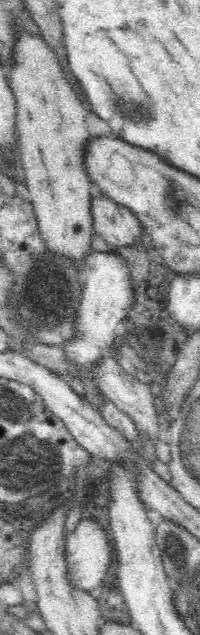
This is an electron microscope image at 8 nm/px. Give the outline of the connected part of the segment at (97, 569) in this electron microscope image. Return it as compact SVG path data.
M82 518L65 540L69 580L78 588L91 592L102 584L113 556L117 555L115 543L110 543L106 531L91 518Z

